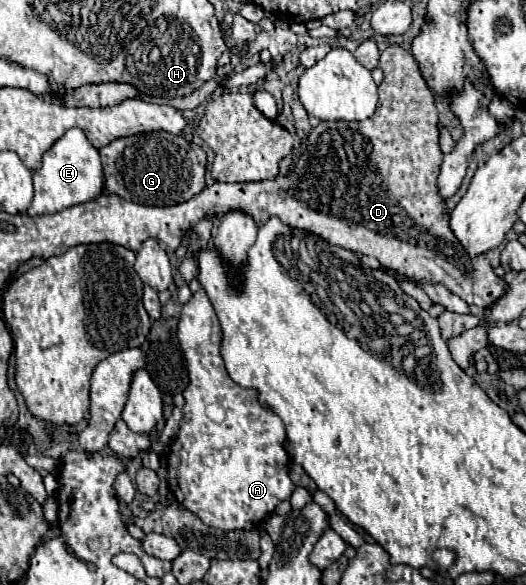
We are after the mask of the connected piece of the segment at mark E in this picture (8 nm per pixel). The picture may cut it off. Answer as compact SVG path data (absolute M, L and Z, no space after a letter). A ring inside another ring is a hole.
M71 128L65 132L63 138L59 138L45 154L43 154L43 164L39 170L33 172L33 186L35 186L35 196L33 204L27 210L29 216L37 214L55 214L61 212L69 206L83 204L87 200L95 200L103 194L105 186L105 176L101 168L101 158L97 148L91 146L83 130Z

